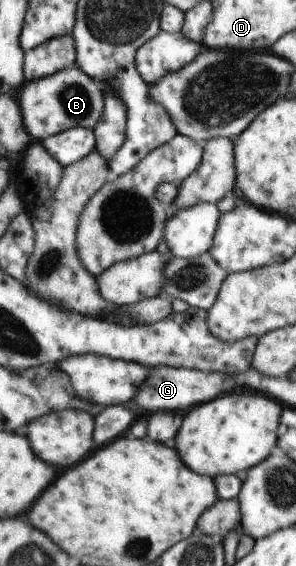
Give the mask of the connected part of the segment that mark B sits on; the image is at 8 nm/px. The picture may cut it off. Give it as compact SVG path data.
M76 65L71 69L58 71L50 77L25 82L18 89L16 99L22 109L20 113L22 113L24 127L30 133L29 137L42 142L48 137L74 127L93 129L104 109L101 85L102 83L88 77Z

